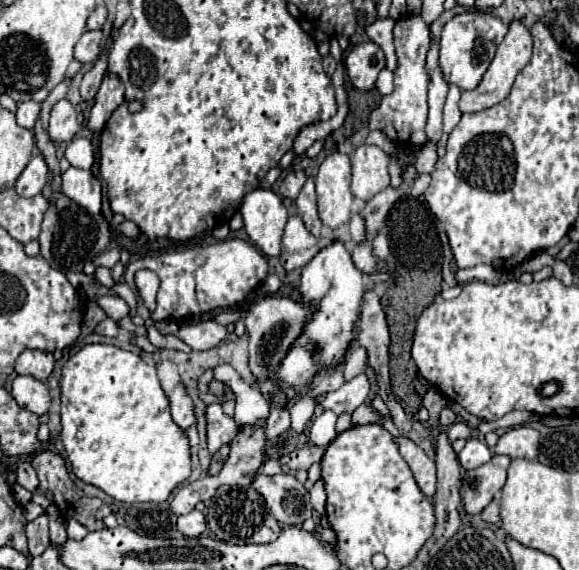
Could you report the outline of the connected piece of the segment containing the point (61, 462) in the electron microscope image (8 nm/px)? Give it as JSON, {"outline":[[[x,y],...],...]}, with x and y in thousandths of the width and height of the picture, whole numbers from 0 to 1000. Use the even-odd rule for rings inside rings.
{"outline":[[[85,788],[78,791],[67,791],[54,802],[54,816],[57,823],[64,826],[64,837],[67,837],[67,854],[64,861],[67,865],[78,865],[78,861],[88,861],[92,865],[92,882],[98,886],[98,893],[105,900],[126,900],[126,907],[143,918],[150,925],[152,932],[166,932],[178,928],[178,907],[185,907],[192,900],[192,889],[185,882],[178,882],[174,875],[164,875],[164,872],[150,872],[130,847],[126,840],[119,837],[119,826],[112,819],[112,805],[102,798],[102,795],[92,795]]]}

